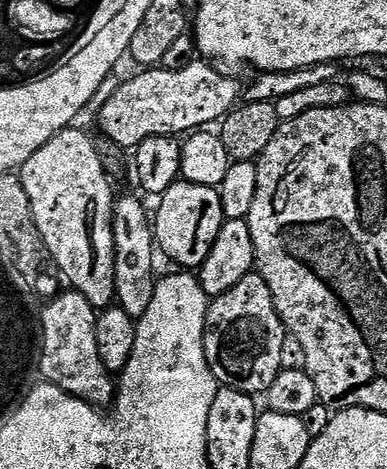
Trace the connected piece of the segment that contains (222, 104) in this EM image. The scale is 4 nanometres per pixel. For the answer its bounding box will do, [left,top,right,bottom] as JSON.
[100,59,241,151]

